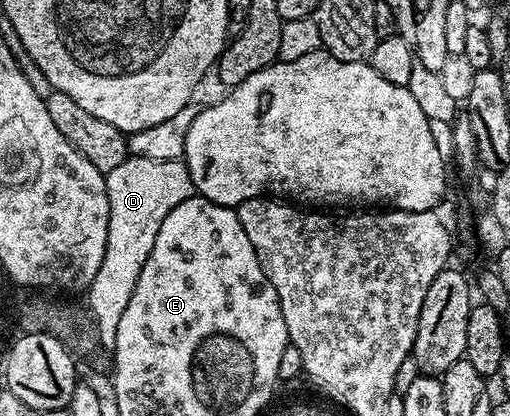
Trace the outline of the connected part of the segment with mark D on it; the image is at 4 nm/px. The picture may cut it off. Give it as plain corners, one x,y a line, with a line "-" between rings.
130,155
123,163
116,165
116,169
105,172
105,177
108,193
108,245
104,249
104,261
100,261
100,269
88,288
88,296
90,295
90,315
98,330
97,342
110,349
116,341
116,329
120,329
120,317
124,317
124,309
128,309
128,301
132,301
132,289
136,289
140,269
144,269
144,261
148,261
148,253
152,253
152,245
156,245
156,233
160,233
164,217
168,217
168,213
172,213
180,201
195,194
195,189
182,159
152,161
148,157

